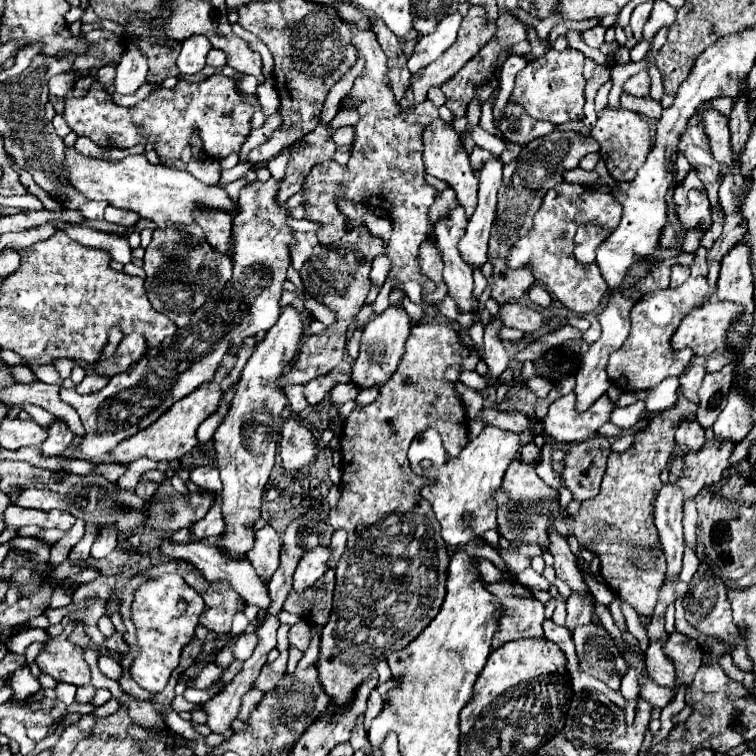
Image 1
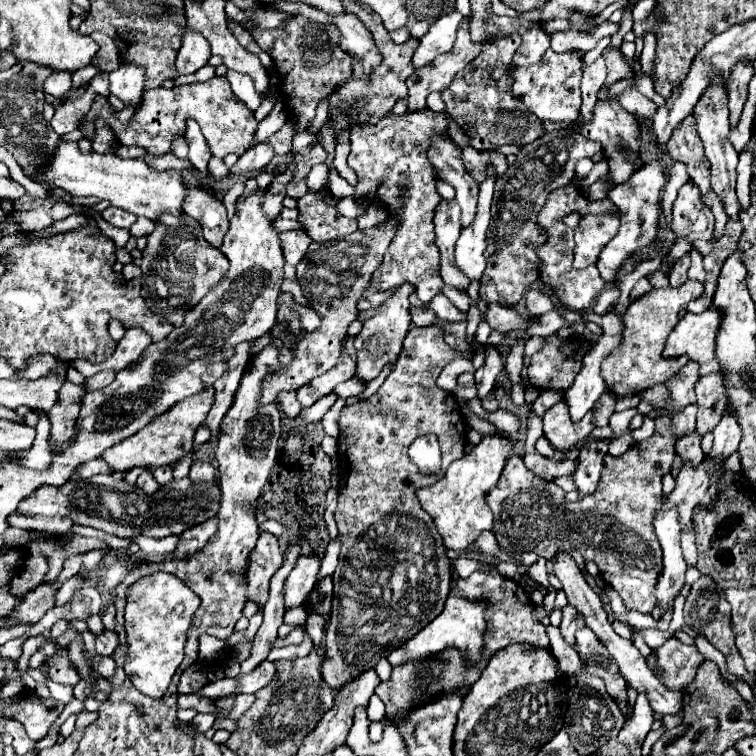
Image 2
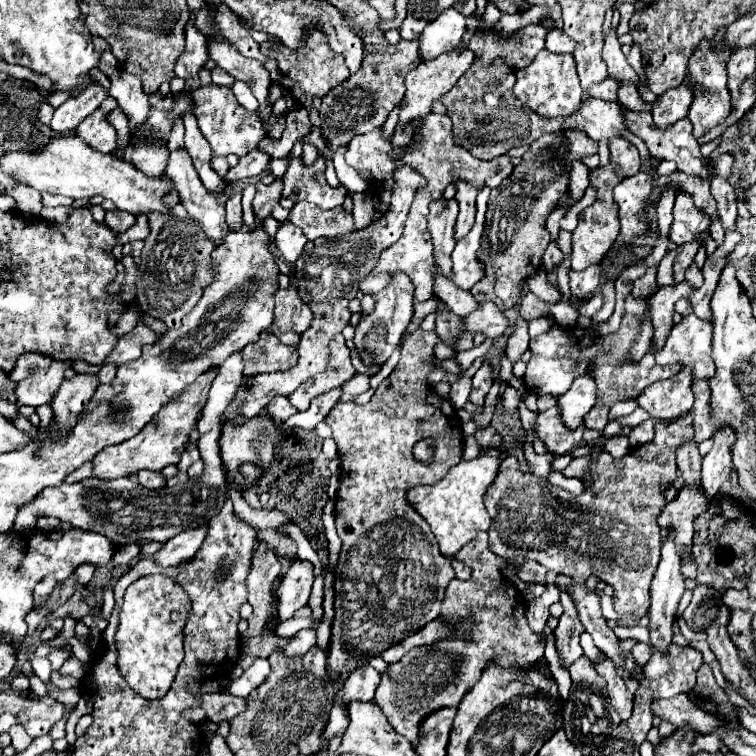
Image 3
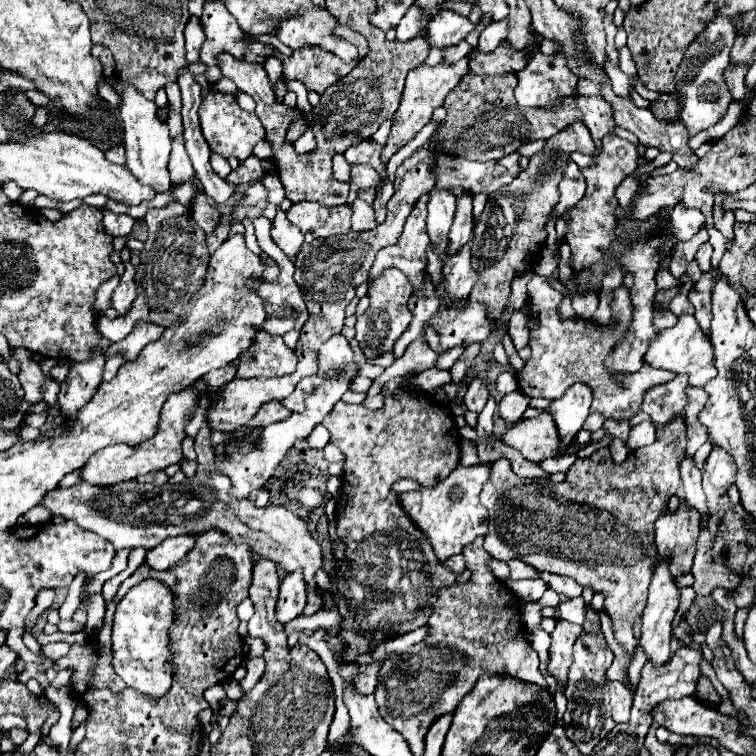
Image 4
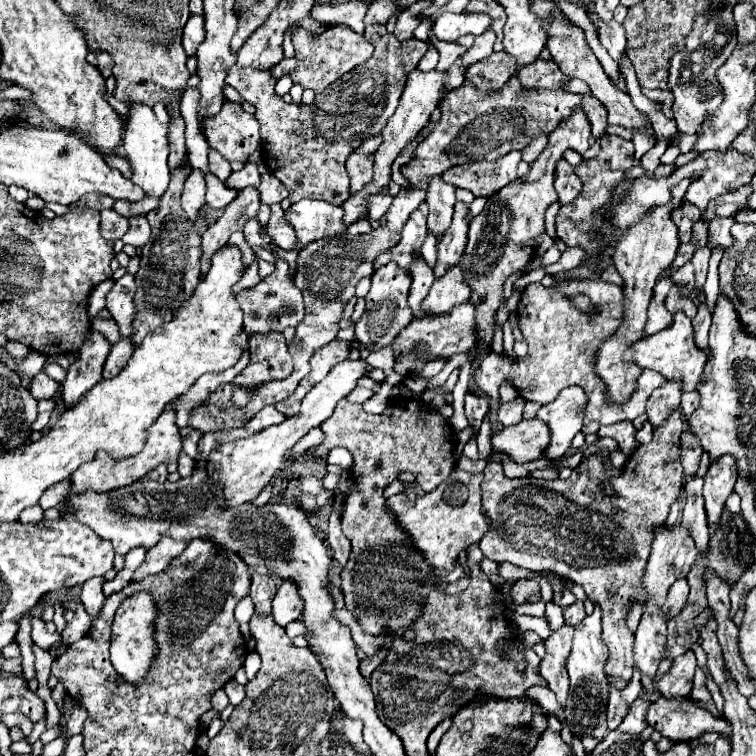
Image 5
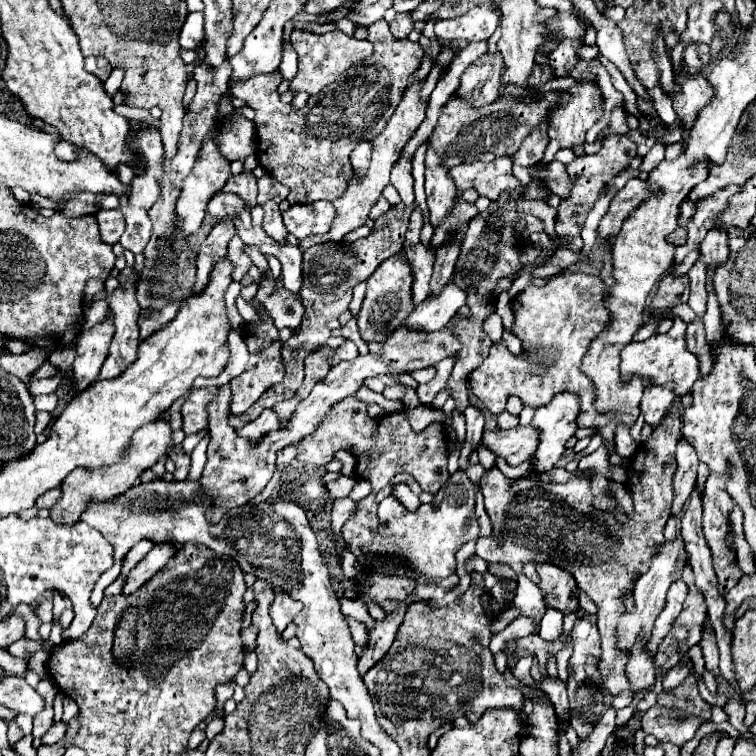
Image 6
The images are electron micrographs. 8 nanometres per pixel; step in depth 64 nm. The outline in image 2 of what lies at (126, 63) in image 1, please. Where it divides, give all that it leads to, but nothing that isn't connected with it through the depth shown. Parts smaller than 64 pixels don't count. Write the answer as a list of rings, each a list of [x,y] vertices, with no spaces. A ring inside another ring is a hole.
[[[122,64],[118,70],[110,72],[110,94],[118,96],[124,104],[138,106],[142,100],[142,88],[144,88],[144,68],[136,68],[136,64]]]

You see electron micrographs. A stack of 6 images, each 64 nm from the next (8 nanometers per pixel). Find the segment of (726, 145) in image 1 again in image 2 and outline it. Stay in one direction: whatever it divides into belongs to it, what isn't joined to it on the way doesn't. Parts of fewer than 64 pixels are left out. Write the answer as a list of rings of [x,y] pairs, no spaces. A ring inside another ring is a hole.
[[[714,78],[700,102],[694,108],[694,118],[696,118],[696,130],[704,142],[706,158],[712,164],[712,190],[722,198],[724,210],[732,220],[738,220],[740,212],[740,202],[736,198],[736,166],[738,166],[738,152],[728,140],[730,134],[730,124],[728,124],[728,94],[720,86],[720,80]]]

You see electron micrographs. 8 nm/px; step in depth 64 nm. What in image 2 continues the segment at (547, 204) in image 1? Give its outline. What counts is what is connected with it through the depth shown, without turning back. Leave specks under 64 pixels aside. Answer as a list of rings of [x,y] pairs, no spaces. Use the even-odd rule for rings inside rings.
[[[566,184],[564,188],[556,188],[554,192],[550,192],[544,208],[538,214],[538,224],[540,228],[544,228],[546,232],[546,242],[536,246],[536,254],[540,256],[542,264],[540,264],[540,280],[556,294],[556,298],[570,310],[576,312],[588,312],[594,304],[594,300],[598,298],[598,294],[606,288],[606,282],[600,278],[600,272],[596,270],[596,266],[588,266],[584,270],[574,270],[572,266],[572,228],[568,228],[564,224],[564,216],[578,212],[580,216],[586,214],[618,214],[618,210],[614,208],[614,204],[604,198],[604,200],[588,200],[574,184]]]

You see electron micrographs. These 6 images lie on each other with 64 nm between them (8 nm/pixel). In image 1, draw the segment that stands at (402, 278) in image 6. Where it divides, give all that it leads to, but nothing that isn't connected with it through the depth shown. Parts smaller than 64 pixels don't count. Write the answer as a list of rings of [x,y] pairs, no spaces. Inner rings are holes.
[[[390,306],[380,316],[370,320],[362,328],[362,340],[360,340],[360,354],[354,360],[352,366],[352,382],[362,388],[372,388],[374,384],[384,384],[388,378],[392,378],[392,372],[396,372],[396,366],[400,366],[400,360],[404,358],[404,344],[408,340],[410,332],[410,318],[404,312],[402,306]]]

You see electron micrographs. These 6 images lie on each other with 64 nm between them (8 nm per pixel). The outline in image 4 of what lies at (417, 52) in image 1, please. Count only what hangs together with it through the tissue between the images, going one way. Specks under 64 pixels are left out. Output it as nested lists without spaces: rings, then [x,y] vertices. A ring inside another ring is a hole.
[[[454,10],[438,12],[426,26],[426,42],[430,48],[446,50],[456,46],[474,30],[474,24],[468,18],[458,16]]]

